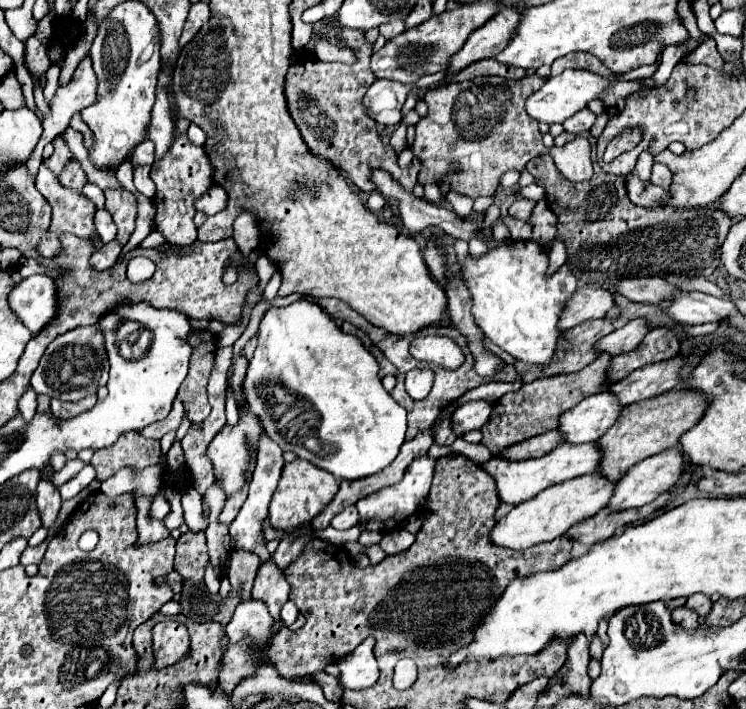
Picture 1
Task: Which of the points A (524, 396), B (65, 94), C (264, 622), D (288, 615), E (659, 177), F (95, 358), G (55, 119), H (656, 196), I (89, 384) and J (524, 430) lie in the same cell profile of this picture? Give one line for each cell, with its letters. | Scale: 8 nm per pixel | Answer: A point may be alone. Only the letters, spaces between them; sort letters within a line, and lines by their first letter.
A J
B G
C
D
E
F I
H

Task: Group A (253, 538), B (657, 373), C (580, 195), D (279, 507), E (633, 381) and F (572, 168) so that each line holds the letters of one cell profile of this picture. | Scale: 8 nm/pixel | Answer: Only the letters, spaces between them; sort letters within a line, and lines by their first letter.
A
B E
C
D
F

